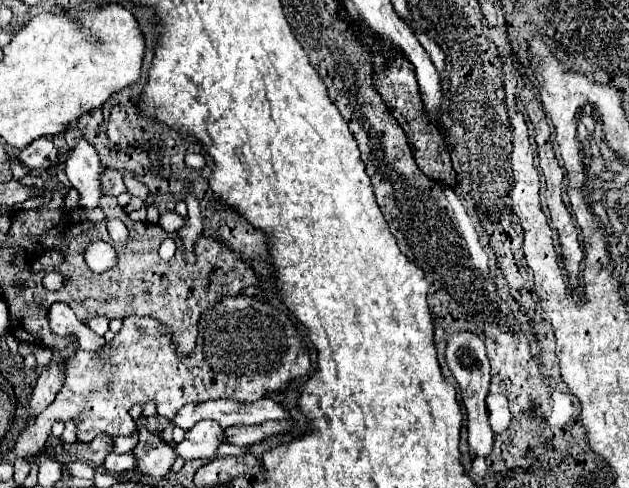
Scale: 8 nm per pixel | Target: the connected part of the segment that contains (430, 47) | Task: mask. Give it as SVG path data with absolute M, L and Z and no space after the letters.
M417 33L417 39L423 43L423 47L425 47L425 51L429 53L431 61L435 63L435 67L437 67L439 71L443 71L443 67L445 67L445 55L443 55L441 47L439 47L429 35L425 35L425 33Z

